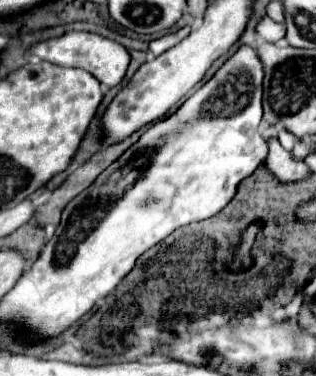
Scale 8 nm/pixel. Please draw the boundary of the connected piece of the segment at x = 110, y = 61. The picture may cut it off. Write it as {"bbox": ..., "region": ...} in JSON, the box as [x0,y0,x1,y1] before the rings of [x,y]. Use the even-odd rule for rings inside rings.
{"bbox":[27,32,129,88],"region":[[[67,32],[59,38],[37,42],[27,50],[27,54],[37,56],[39,60],[45,60],[45,62],[51,62],[57,66],[87,70],[101,82],[103,88],[113,88],[113,86],[121,84],[121,80],[125,78],[127,66],[129,66],[129,52],[121,44],[117,44],[109,38],[103,38],[99,34],[93,34],[93,32]]]}

